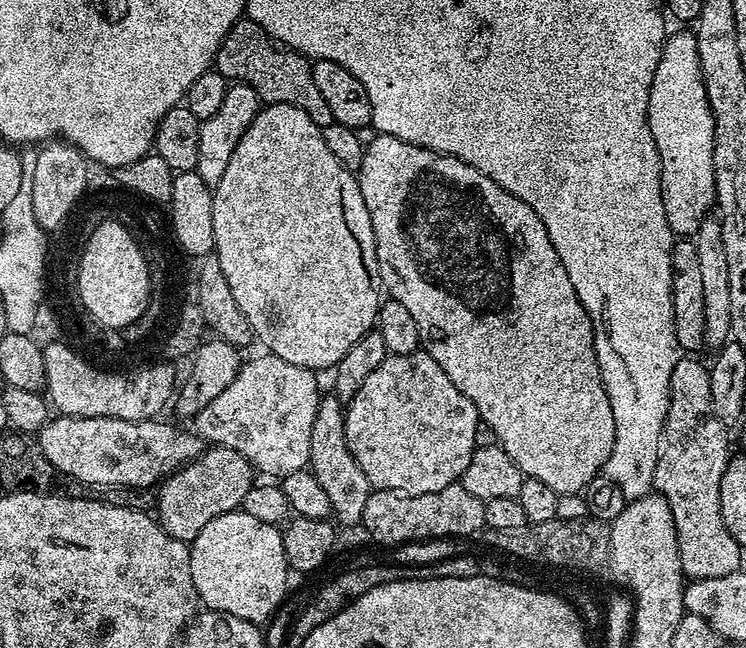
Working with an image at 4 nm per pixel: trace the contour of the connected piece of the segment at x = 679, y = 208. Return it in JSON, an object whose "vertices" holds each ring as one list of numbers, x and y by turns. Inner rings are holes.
{"vertices":[[691,31,676,32,665,39,662,58,658,58,658,70,654,70,654,82,650,82,648,125,654,134,654,146,660,155,662,178,662,206,666,206,666,222,673,237,695,237,698,226,713,211,716,202,714,190,714,114,706,98,706,86,698,62,696,37]]}

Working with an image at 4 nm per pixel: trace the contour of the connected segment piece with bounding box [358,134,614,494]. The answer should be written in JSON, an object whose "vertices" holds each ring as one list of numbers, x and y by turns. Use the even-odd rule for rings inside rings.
{"vertices":[[379,134,373,137,373,140,367,141,358,179,366,210,370,210,370,222,374,226,383,291,406,306,418,325,420,348,428,352,430,358,434,358,434,362,446,370,450,382,454,382,454,386,458,386,458,390,462,390,462,394,474,402,481,421,488,424,496,436,498,447,510,454,514,463,524,471,525,477,538,478,538,482,546,482,546,486,551,486,561,494,583,493,584,487,601,475,606,458,610,458,610,450,614,446,614,410,610,410,610,398,606,398,598,370,592,320,586,314,578,294,574,294,570,278,566,278,566,270,550,242,550,234,546,234,546,226,542,226,542,218,538,218,538,214,534,214,526,202,502,190,494,178,486,178,482,170,474,170,474,166,458,158,402,142,402,138]]}

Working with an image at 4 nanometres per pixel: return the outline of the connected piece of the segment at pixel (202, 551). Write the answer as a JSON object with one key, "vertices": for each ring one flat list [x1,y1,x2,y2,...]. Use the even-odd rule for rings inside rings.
{"vertices":[[243,510,227,512,208,522,200,534,190,542,190,574,194,577,194,590,199,603,209,612,230,614,251,624,263,625,276,612,276,607,288,592,290,569,284,538,277,525,262,522]]}

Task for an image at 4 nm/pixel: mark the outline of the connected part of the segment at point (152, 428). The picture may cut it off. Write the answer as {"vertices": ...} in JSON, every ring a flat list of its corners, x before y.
{"vertices":[[57,415,38,433,42,454,53,469,64,476,73,476,84,484,121,484,131,488,152,488,165,476,196,459,206,444,195,431,175,428,164,418,150,420,119,420,110,418,82,418]]}

